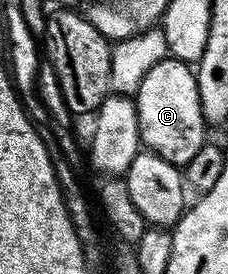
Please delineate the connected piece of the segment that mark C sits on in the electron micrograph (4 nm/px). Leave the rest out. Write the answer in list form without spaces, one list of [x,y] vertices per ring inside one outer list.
[[[167,58],[156,62],[136,93],[141,143],[168,162],[185,166],[207,143],[208,125],[200,110],[200,94],[195,69],[187,61]]]

